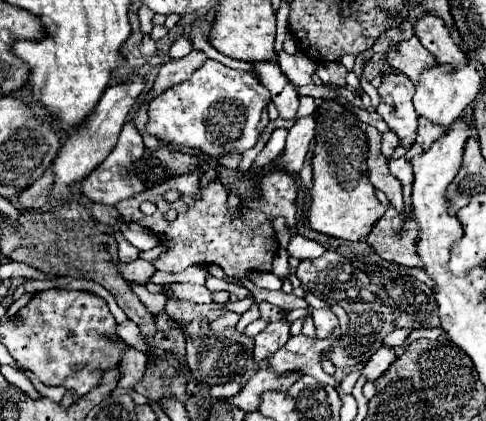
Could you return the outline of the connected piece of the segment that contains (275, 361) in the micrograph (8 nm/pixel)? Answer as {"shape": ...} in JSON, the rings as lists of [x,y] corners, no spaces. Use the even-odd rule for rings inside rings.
{"shape":[[[335,327],[335,333],[329,339],[323,339],[323,341],[317,341],[317,337],[295,335],[271,359],[265,359],[265,361],[257,363],[257,369],[263,367],[263,365],[269,365],[269,363],[275,367],[275,371],[301,369],[303,375],[313,375],[321,383],[329,383],[333,387],[339,387],[339,383],[331,375],[327,375],[321,369],[321,363],[319,363],[319,355],[325,353],[339,335],[341,335],[339,327]]]}

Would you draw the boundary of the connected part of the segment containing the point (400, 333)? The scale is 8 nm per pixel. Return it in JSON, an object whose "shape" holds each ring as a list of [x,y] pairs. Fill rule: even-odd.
{"shape":[[[397,329],[397,331],[393,331],[383,343],[385,343],[385,345],[391,345],[391,347],[399,347],[399,345],[403,345],[403,341],[407,339],[409,333],[411,333],[411,329]]]}

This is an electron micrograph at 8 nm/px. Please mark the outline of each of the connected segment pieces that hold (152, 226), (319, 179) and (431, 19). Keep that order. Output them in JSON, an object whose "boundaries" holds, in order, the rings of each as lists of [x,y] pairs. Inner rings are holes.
{"boundaries":[[[[201,169],[181,173],[175,179],[161,183],[159,187],[147,189],[137,197],[121,201],[115,209],[119,211],[119,215],[125,221],[137,223],[137,225],[149,229],[151,233],[155,233],[159,243],[167,249],[163,255],[153,259],[153,265],[159,271],[179,273],[191,265],[217,265],[231,277],[249,277],[255,271],[269,273],[273,269],[271,265],[273,265],[275,253],[279,249],[277,235],[273,229],[273,221],[283,215],[287,219],[289,229],[297,225],[297,207],[295,207],[297,183],[295,183],[295,179],[289,173],[283,173],[277,169],[269,169],[261,175],[257,175],[259,199],[249,199],[249,197],[243,199],[241,207],[233,215],[229,215],[231,213],[229,203],[227,203],[229,191],[217,179],[213,179],[207,187],[203,187],[201,199],[193,199],[193,195],[201,191],[199,183],[201,183],[203,175],[205,173]],[[173,187],[181,189],[183,197],[175,203],[167,203],[163,199],[163,193],[167,189],[173,189]],[[143,201],[153,201],[157,205],[157,211],[153,215],[143,215],[139,209],[139,205]],[[167,209],[177,209],[177,213],[179,213],[177,219],[171,223],[165,221],[165,217],[163,217]]],[[[319,101],[317,119],[317,145],[313,155],[313,189],[309,225],[325,235],[359,241],[371,233],[375,221],[383,217],[385,207],[375,197],[375,187],[369,183],[367,171],[367,139],[357,127],[353,111],[337,101]]],[[[423,11],[413,23],[415,35],[421,39],[423,47],[429,49],[439,65],[463,65],[467,63],[467,55],[453,43],[443,19],[439,15]]]]}

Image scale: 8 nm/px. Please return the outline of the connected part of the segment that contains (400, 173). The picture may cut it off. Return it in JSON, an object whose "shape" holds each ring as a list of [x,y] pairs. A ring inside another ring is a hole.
{"shape":[[[401,157],[401,159],[389,159],[389,171],[401,179],[403,183],[403,197],[405,197],[405,205],[411,205],[411,181],[413,181],[413,173],[411,173],[411,161]]]}

